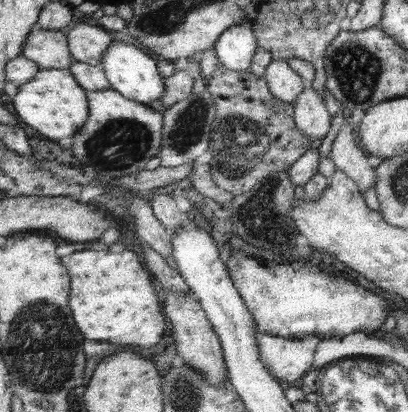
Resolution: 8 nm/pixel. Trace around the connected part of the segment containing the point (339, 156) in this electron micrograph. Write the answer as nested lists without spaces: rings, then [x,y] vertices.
[[[346,120],[338,131],[329,156],[336,169],[352,177],[362,187],[362,193],[366,193],[366,189],[376,188],[378,175],[372,159],[368,158],[361,143],[356,143],[352,128],[354,125]]]

